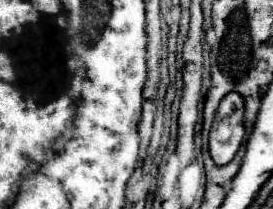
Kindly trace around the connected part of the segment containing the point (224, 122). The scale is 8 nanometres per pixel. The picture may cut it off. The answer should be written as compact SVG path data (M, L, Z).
M229 93L225 99L221 99L219 109L215 113L211 133L209 133L209 151L211 159L217 165L227 165L235 153L239 151L243 137L245 137L245 127L243 127L243 99L241 93Z

